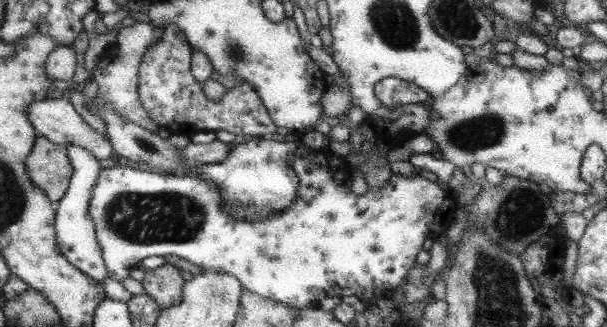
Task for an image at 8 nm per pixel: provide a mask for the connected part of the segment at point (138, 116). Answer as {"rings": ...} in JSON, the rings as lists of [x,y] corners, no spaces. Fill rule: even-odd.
{"rings":[[[134,23],[127,28],[121,28],[115,37],[115,40],[104,50],[96,67],[92,69],[90,80],[93,80],[98,87],[97,94],[101,100],[117,112],[121,118],[129,120],[152,133],[158,132],[159,126],[147,117],[146,111],[142,108],[139,96],[137,95],[139,85],[138,66],[142,54],[146,52],[148,46],[152,46],[162,34],[162,29],[152,26],[149,23]]]}

